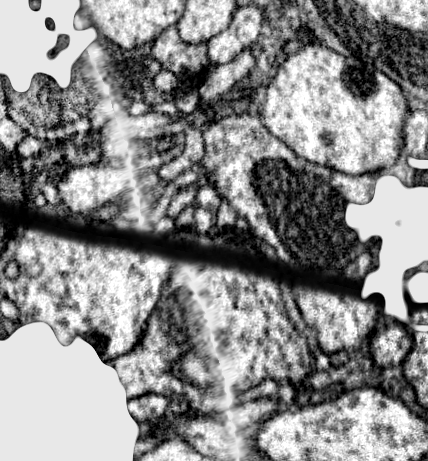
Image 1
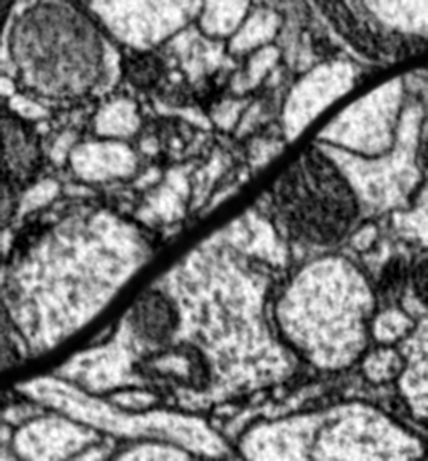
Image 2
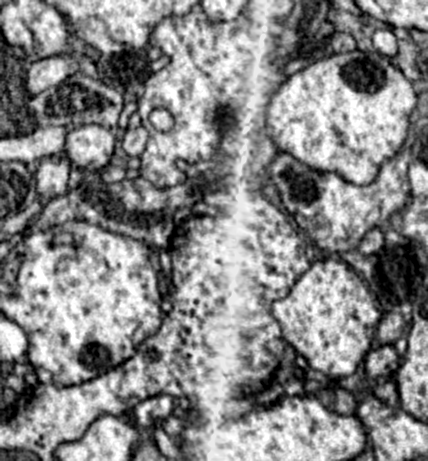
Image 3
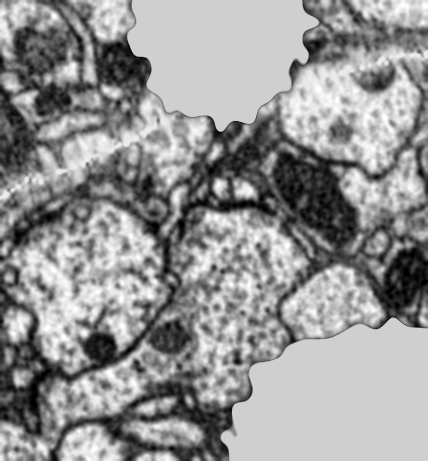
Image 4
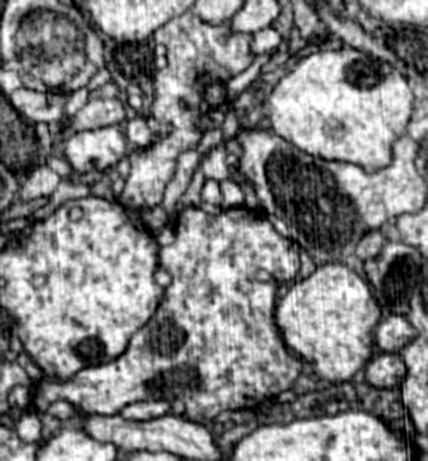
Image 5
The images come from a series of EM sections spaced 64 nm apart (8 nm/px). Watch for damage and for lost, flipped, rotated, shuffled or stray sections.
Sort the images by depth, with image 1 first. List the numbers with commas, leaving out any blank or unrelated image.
1, 2, 5, 4, 3

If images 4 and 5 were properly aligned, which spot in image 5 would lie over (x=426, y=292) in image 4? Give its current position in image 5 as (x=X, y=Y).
(x=418, y=295)

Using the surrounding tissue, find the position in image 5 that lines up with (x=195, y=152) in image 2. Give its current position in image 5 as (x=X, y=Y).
(x=181, y=132)

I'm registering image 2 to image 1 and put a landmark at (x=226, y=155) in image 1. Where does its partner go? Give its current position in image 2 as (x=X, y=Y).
(x=251, y=166)

